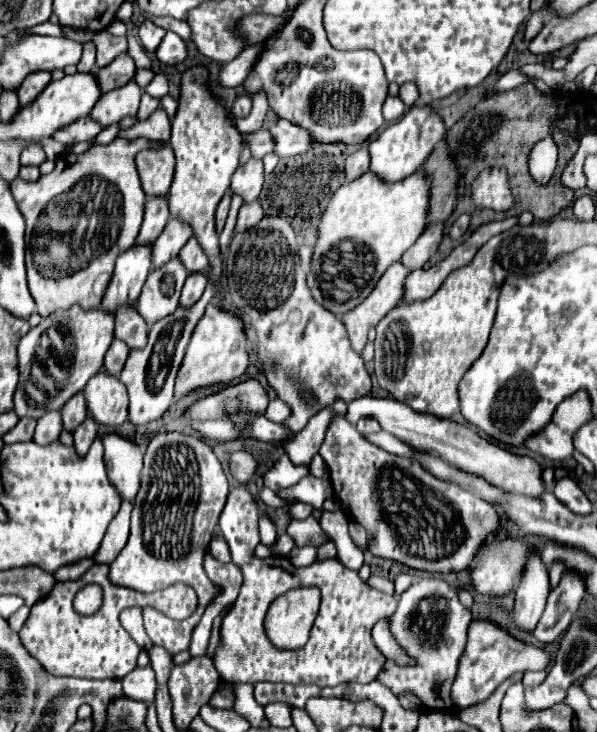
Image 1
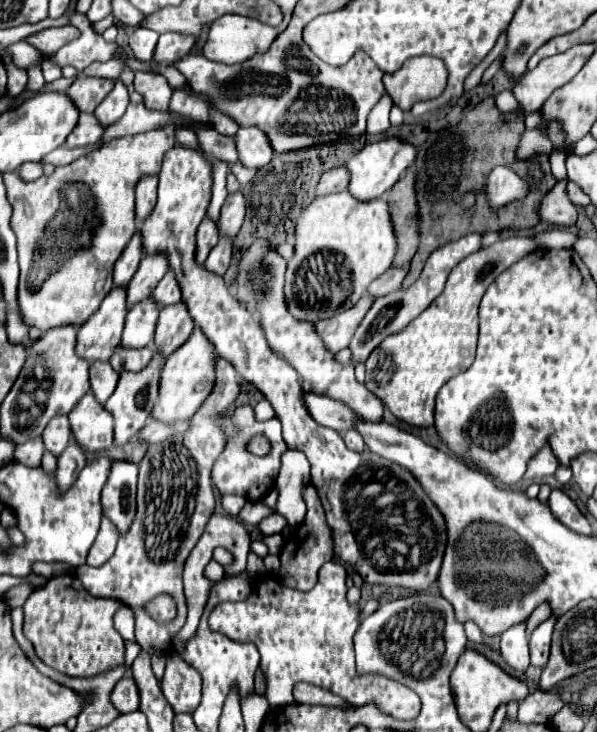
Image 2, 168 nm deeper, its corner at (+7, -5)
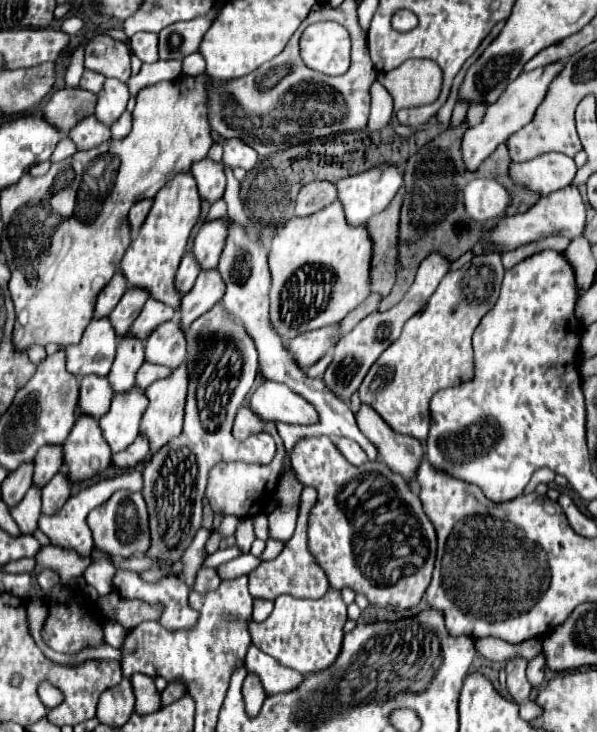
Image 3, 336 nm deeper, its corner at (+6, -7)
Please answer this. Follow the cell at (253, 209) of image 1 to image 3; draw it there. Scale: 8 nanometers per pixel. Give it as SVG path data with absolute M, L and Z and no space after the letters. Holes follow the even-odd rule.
M206 269L198 275L194 287L182 297L180 321L186 329L198 315L204 315L210 307L214 307L224 295L224 281L218 269Z

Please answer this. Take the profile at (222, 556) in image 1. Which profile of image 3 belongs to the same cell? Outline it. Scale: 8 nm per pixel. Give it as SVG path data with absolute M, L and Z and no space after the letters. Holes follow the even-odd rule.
M204 567L202 571L198 571L198 583L194 585L194 589L196 589L196 591L214 591L220 581L222 581L222 579L220 579L220 575L218 575L216 569Z

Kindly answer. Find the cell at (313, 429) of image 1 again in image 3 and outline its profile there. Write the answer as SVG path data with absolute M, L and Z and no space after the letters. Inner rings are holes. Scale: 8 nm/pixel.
M290 469L282 475L282 479L278 483L278 491L276 491L278 507L274 507L272 513L268 515L270 537L288 541L290 535L294 533L296 517L298 517L298 499L300 499L302 489L304 489L304 485L298 483L294 469Z

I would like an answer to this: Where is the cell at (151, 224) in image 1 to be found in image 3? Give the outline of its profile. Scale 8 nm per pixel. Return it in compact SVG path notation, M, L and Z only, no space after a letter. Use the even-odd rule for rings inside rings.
M118 271L110 283L102 289L102 293L98 295L98 303L96 303L96 311L94 311L94 317L104 317L108 315L120 301L120 297L124 295L128 283L126 283L126 277L120 275L122 271Z

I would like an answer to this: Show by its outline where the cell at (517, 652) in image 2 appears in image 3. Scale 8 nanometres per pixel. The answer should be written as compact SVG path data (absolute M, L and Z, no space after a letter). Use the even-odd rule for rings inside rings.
M514 655L506 663L506 685L516 703L528 699L528 695L532 691L532 685L526 677L526 665L528 665L528 661L522 655Z

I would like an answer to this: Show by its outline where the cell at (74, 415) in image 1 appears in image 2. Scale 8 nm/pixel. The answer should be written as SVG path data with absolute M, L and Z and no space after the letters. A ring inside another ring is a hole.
M67 415L53 417L53 421L49 421L49 425L43 431L45 449L51 455L59 457L65 451L65 447L69 445L69 441L71 441L71 433L69 433L69 419L67 419Z

